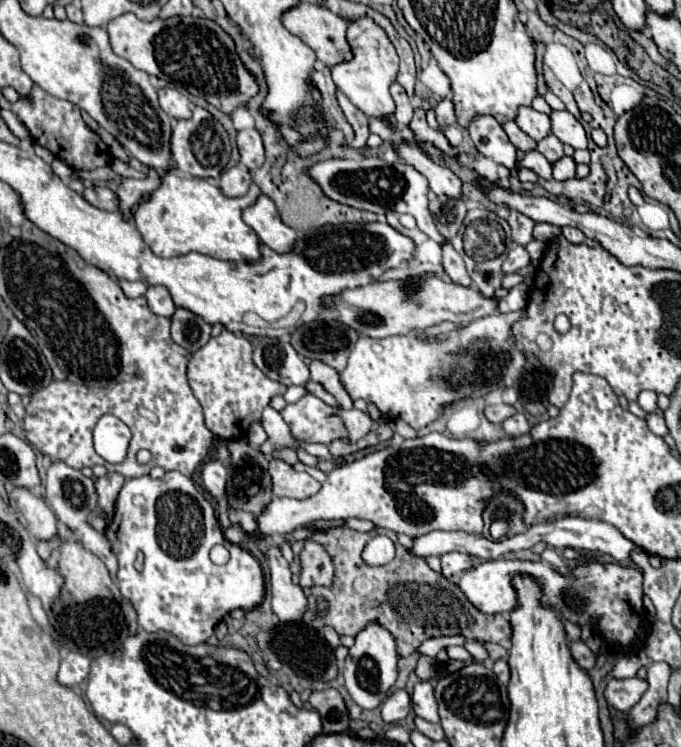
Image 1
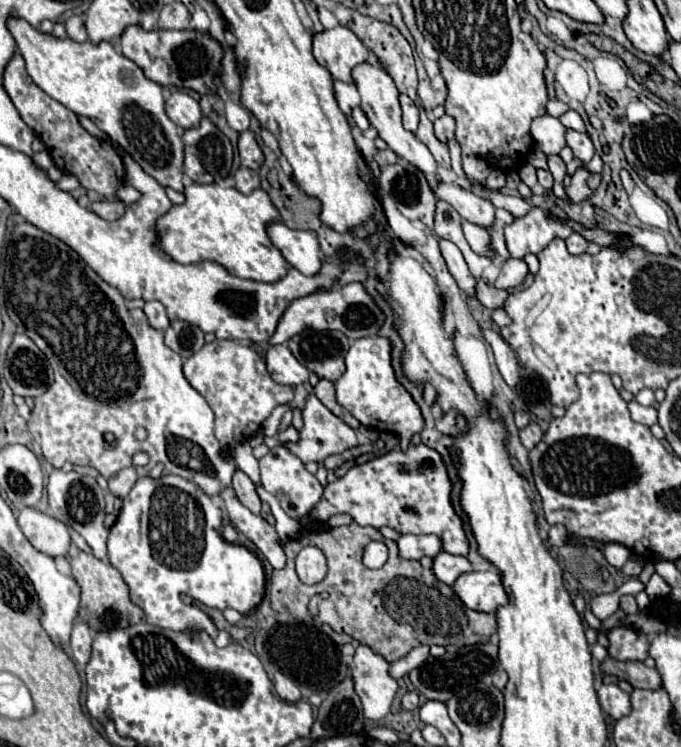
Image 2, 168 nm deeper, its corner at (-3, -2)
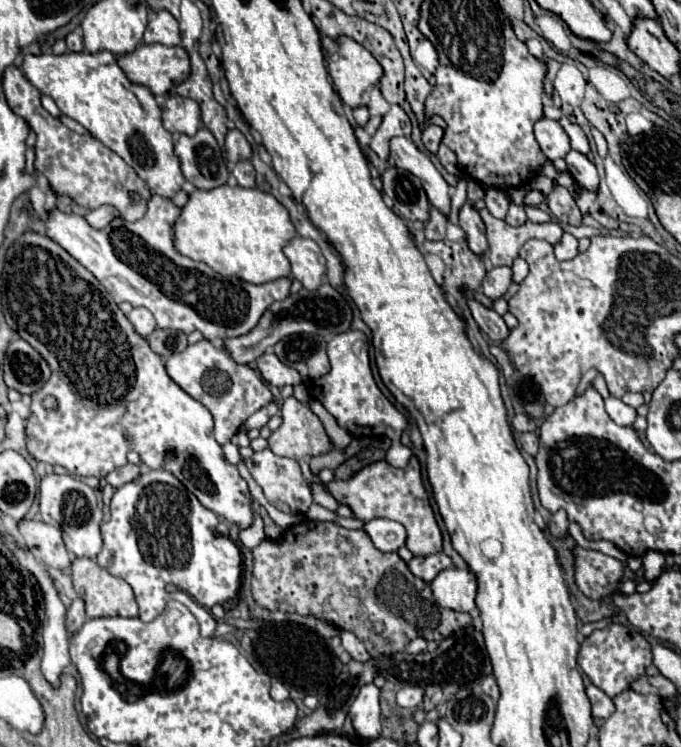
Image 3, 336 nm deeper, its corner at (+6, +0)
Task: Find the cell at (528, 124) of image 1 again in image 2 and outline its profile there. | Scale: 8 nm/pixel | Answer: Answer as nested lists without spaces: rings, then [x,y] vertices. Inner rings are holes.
[[[551,115],[537,117],[531,125],[531,135],[535,139],[535,145],[545,153],[545,155],[559,155],[561,149],[567,145],[565,143],[565,127],[559,119]]]

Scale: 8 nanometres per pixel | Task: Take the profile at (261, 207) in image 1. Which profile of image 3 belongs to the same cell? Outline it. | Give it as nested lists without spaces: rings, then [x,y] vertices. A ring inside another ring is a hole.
[[[292,237],[284,247],[284,255],[292,265],[292,275],[306,289],[318,289],[326,279],[326,261],[320,247],[306,237]]]

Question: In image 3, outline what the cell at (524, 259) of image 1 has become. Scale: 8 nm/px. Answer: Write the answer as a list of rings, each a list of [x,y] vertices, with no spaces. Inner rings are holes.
[[[506,265],[492,267],[482,281],[482,291],[488,299],[498,299],[506,293],[510,283],[512,283],[512,269],[510,267],[506,267]]]

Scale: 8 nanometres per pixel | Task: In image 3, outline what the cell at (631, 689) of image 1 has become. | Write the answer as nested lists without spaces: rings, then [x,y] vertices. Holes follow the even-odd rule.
[[[588,685],[586,695],[588,695],[590,703],[592,703],[592,715],[596,719],[608,719],[616,711],[614,701],[602,689],[598,689],[596,685]]]

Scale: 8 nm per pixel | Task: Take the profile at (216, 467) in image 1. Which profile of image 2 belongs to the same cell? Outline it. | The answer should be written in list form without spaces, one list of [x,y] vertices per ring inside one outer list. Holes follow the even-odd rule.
[[[231,487],[221,493],[221,499],[237,531],[245,533],[275,569],[285,567],[285,553],[283,553],[283,545],[275,527],[269,525],[261,515],[253,515],[247,507],[243,507]]]

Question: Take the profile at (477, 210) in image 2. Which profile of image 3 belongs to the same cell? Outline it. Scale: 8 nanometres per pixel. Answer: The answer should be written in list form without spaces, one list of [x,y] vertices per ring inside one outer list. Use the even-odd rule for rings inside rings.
[[[468,201],[460,207],[460,227],[466,231],[468,237],[468,245],[474,253],[482,255],[488,249],[486,243],[486,229],[484,229],[484,221],[480,217],[480,211],[470,205]]]

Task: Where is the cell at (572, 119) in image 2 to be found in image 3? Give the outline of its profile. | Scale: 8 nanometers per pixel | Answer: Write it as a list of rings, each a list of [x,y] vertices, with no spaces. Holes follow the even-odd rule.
[[[564,119],[564,123],[562,123],[562,127],[564,127],[564,131],[568,133],[568,137],[570,137],[570,143],[572,143],[572,149],[576,149],[576,151],[580,151],[580,153],[588,153],[590,151],[590,145],[588,145],[588,137],[584,135],[584,131],[576,125],[576,123],[570,123],[570,121],[566,121]]]

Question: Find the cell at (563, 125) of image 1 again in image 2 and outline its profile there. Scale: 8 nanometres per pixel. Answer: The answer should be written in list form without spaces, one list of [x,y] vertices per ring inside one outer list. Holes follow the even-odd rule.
[[[569,129],[567,131],[567,145],[571,147],[573,155],[577,159],[581,159],[583,163],[589,163],[593,159],[593,155],[595,155],[595,147],[593,147],[589,135],[585,135],[585,133],[577,133],[577,131]]]

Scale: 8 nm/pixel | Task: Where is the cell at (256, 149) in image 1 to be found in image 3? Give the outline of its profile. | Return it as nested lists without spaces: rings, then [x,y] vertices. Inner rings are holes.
[[[232,129],[226,135],[226,155],[228,155],[228,161],[232,163],[252,157],[252,145],[246,141],[246,137],[238,129]]]

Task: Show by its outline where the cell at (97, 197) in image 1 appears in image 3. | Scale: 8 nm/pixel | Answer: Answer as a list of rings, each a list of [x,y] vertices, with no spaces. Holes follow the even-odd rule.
[[[102,205],[102,207],[96,207],[92,211],[88,211],[86,215],[86,221],[94,227],[94,229],[104,229],[114,217],[116,217],[116,209],[112,205]]]

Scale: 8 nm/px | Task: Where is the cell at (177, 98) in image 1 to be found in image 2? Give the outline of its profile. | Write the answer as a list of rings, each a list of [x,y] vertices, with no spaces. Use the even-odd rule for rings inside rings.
[[[177,90],[171,95],[171,99],[165,103],[165,111],[169,119],[183,129],[197,127],[203,117],[199,103],[191,95],[187,95],[185,90]]]

